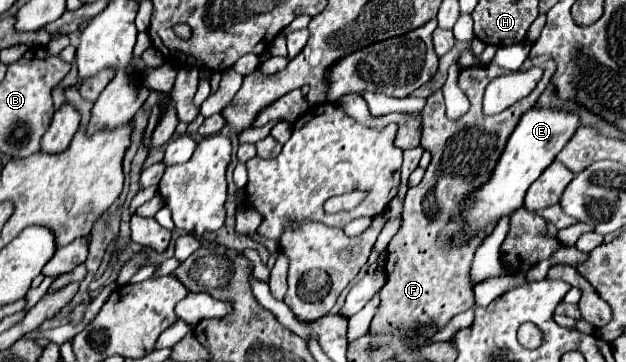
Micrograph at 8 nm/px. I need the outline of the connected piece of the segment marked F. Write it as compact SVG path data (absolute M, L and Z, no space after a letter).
M535 57L527 59L525 69L541 67L543 77L537 83L535 91L531 95L523 97L509 109L505 109L499 115L487 117L481 111L481 99L483 91L489 81L495 77L505 75L505 69L499 67L467 67L459 73L459 87L465 91L465 95L471 101L471 109L457 121L449 121L445 117L445 103L443 103L443 91L437 89L427 97L427 103L421 111L421 145L431 151L431 163L425 171L423 181L407 191L405 207L401 215L401 227L391 239L387 247L387 263L385 263L385 275L387 281L381 289L381 305L373 317L373 323L369 327L369 335L395 335L401 339L423 339L423 331L427 327L435 327L441 331L457 313L467 311L473 303L473 287L469 283L469 267L475 249L479 247L481 239L487 235L479 235L479 239L465 243L463 247L451 247L443 251L441 247L449 245L451 233L455 227L451 227L451 215L455 215L457 201L471 191L471 187L479 187L483 179L491 173L491 167L495 167L495 159L499 159L499 151L503 151L503 143L507 143L507 135L515 129L515 123L519 117L529 111L539 95L549 85L549 79L555 71L555 63L549 57Z

